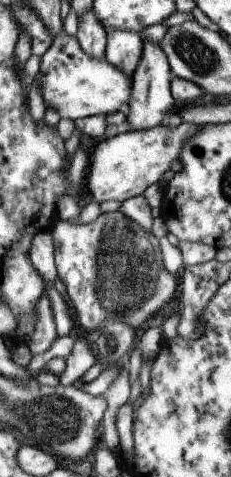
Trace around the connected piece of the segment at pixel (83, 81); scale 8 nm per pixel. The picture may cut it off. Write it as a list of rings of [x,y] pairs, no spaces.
[[[61,29],[50,41],[47,42],[44,53],[39,61],[39,93],[46,107],[57,111],[59,118],[84,119],[90,116],[107,116],[111,113],[124,110],[131,95],[131,77],[113,67],[105,57],[95,59],[90,57],[77,43],[76,37],[70,37]]]

